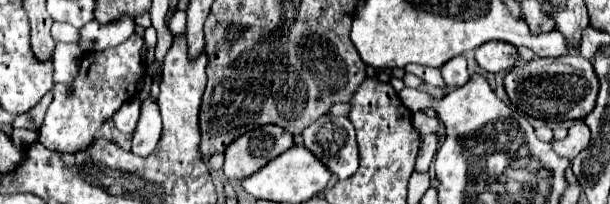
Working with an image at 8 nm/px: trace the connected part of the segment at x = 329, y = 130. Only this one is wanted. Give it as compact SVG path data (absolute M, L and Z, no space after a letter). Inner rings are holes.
M320 116L304 132L304 146L332 172L338 180L352 176L358 170L358 146L354 126L346 116ZM330 148L336 148L330 154Z

